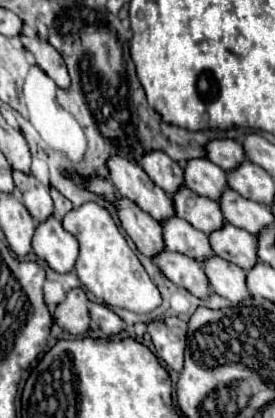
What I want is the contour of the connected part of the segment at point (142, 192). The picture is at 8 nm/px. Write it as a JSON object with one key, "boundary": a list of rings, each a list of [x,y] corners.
{"boundary":[[[111,155],[107,159],[107,169],[115,189],[123,197],[135,201],[153,219],[161,221],[165,217],[175,215],[169,195],[149,179],[149,175],[141,169],[141,165],[121,155]]]}

